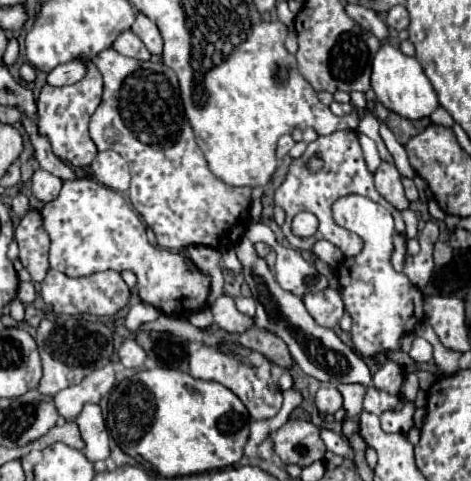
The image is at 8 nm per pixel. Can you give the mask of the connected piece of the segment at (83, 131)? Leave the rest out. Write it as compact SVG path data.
M79 58L83 62L87 62L89 66L89 74L71 86L63 86L63 88L55 88L55 86L45 86L41 88L41 94L37 98L37 128L41 130L41 134L45 134L51 142L51 150L57 158L67 160L67 164L71 166L89 166L93 162L93 158L97 156L97 148L93 144L93 140L89 138L89 118L95 112L95 108L101 102L101 92L103 92L103 78L99 74L99 70L95 68L95 64L87 58Z

